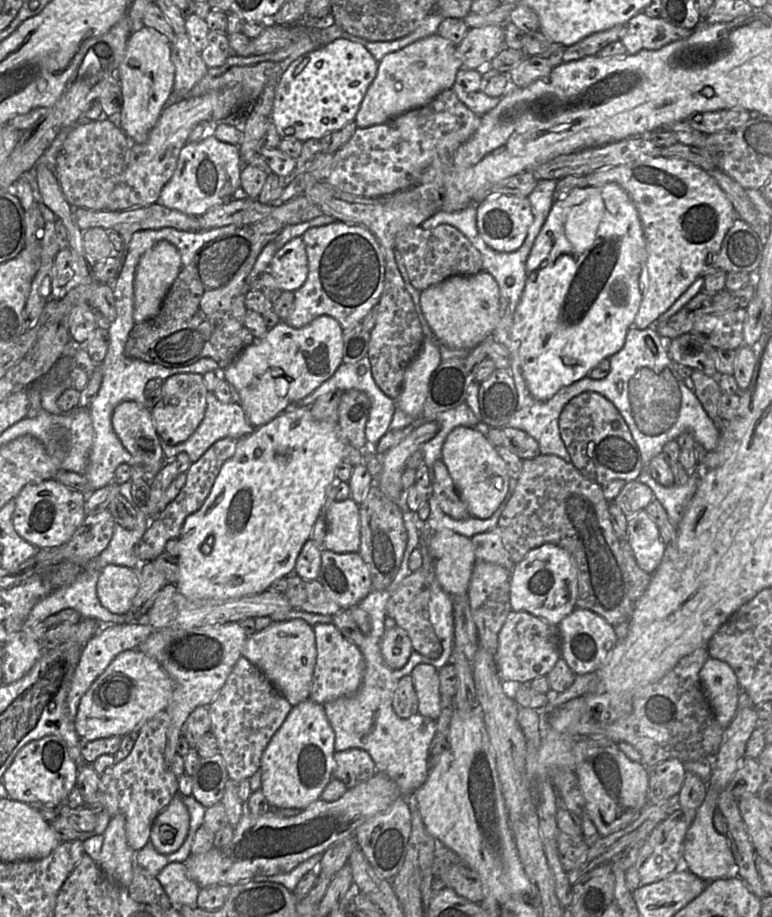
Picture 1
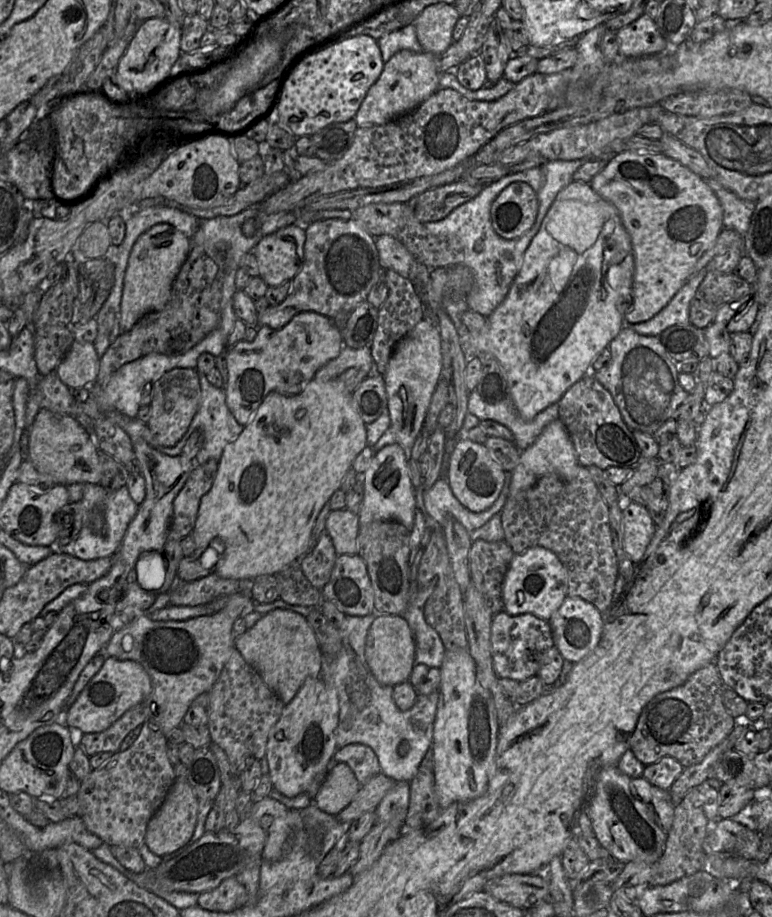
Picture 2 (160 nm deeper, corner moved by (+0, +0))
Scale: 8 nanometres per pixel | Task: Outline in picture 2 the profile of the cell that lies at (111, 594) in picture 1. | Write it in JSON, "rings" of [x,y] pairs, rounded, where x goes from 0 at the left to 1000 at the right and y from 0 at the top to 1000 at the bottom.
{"rings":[[[316,647],[298,649],[294,660],[284,667],[256,672],[240,677],[198,677],[181,671],[165,682],[154,685],[130,711],[136,716],[152,720],[176,721],[185,726],[196,743],[196,756],[183,767],[188,772],[189,786],[201,788],[216,803],[237,788],[238,781],[250,763],[262,756],[269,756],[282,742],[293,722],[304,706],[301,692],[303,678],[329,666],[329,655]]]}

